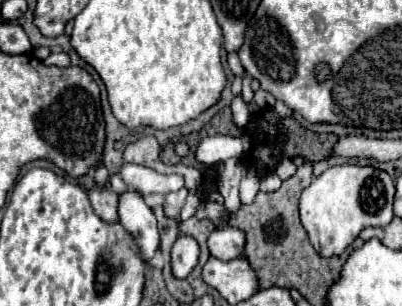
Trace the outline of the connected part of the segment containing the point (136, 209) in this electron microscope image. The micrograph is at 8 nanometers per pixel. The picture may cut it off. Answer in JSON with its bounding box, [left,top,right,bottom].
[119,192,159,262]

